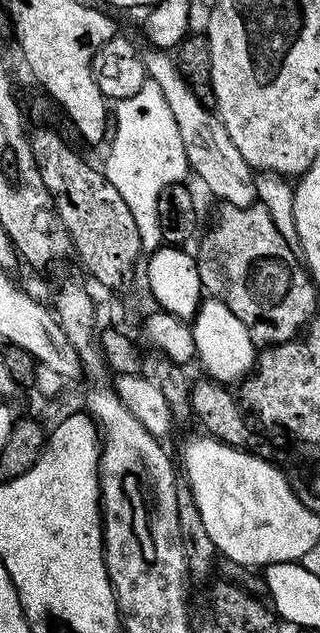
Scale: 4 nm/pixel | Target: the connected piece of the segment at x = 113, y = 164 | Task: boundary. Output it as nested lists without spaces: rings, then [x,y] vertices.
[[[148,80],[145,84],[141,84],[141,92],[133,92],[133,96],[118,99],[116,106],[119,107],[116,110],[114,107],[113,110],[111,151],[107,154],[105,173],[109,184],[113,184],[117,192],[121,192],[121,200],[129,204],[129,212],[133,212],[140,247],[150,252],[159,249],[163,242],[161,224],[157,224],[157,196],[161,196],[161,188],[174,182],[183,182],[188,177],[189,167],[185,148],[181,144],[181,132],[177,132],[177,120],[173,120],[173,112],[169,112],[169,104],[165,104],[165,96],[156,82]]]

